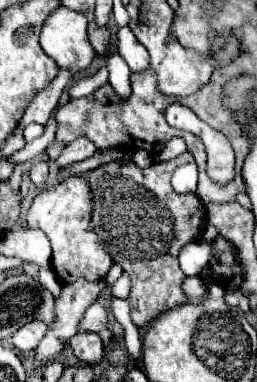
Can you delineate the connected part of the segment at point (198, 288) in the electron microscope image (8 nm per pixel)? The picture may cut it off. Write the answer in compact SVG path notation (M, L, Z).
M186 277L184 279L184 293L190 297L190 301L202 301L208 295L208 287L200 277Z

